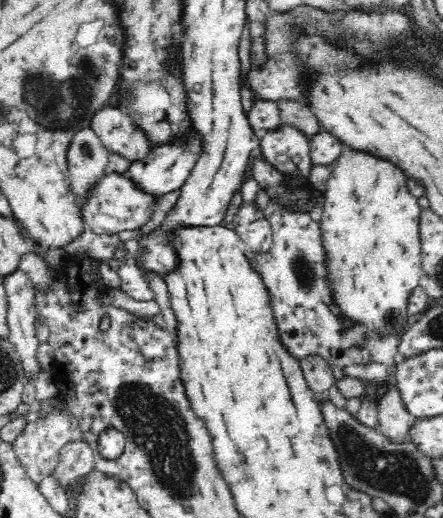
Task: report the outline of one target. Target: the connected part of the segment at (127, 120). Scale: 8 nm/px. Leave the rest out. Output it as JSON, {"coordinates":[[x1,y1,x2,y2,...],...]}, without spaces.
{"coordinates":[[105,105,94,112,89,127,110,152,128,158,142,159,151,149,141,131,135,129,133,120,118,107]]}

